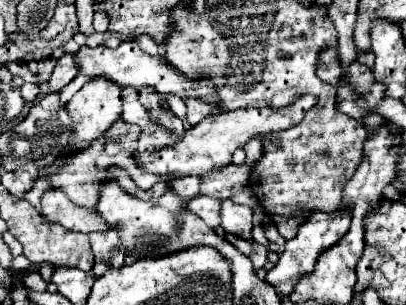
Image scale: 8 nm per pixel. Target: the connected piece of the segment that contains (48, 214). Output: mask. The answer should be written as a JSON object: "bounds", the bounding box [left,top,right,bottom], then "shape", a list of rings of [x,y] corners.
{"bounds":[40,189,110,233],"shape":[[[48,189],[48,193],[44,193],[44,197],[42,197],[40,215],[44,215],[44,221],[58,223],[68,231],[92,233],[92,231],[110,229],[108,223],[92,211],[94,209],[76,207],[60,189]]]}

